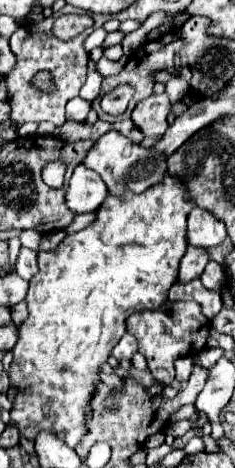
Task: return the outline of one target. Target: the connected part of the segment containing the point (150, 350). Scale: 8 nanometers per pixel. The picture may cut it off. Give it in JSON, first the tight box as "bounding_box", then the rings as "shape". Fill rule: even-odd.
{"bounding_box":[126,301,210,385],"shape":[[[174,301],[172,315],[168,315],[166,307],[156,311],[140,311],[126,319],[126,329],[130,335],[138,341],[138,351],[146,357],[148,369],[152,371],[154,379],[160,385],[170,385],[174,377],[174,361],[180,357],[196,355],[206,347],[208,333],[210,333],[210,321],[204,319],[200,305],[192,301]]]}

